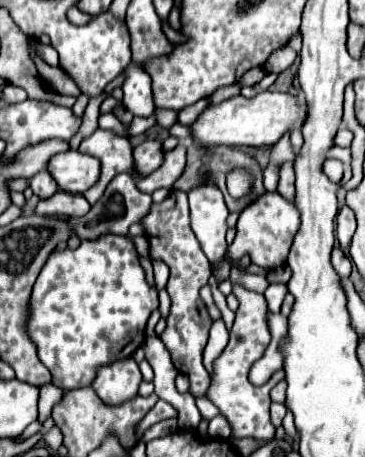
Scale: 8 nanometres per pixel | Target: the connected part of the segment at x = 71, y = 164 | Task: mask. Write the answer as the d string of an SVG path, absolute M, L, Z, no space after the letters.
M73 149L53 155L45 169L57 181L59 191L67 193L83 193L99 179L99 161Z

